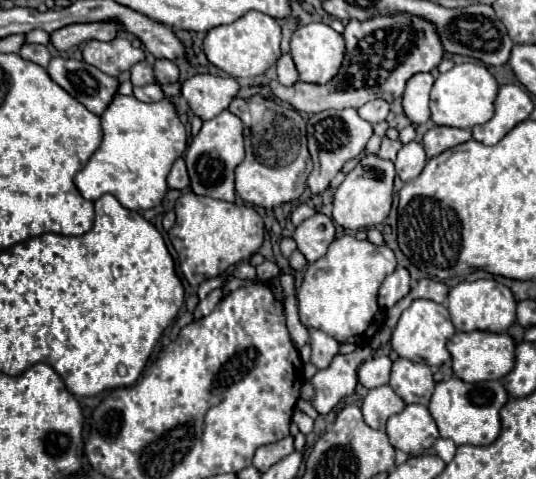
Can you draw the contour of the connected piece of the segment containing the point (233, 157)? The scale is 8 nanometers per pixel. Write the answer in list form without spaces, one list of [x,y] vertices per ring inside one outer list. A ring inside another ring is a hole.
[[[223,110],[213,120],[203,122],[201,132],[193,138],[185,152],[185,162],[191,178],[191,190],[195,194],[235,202],[235,168],[243,162],[245,148],[243,148],[243,122],[231,114],[229,110]]]

